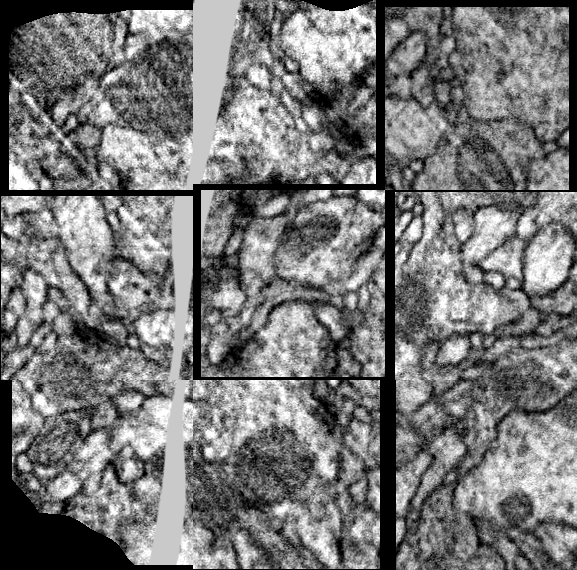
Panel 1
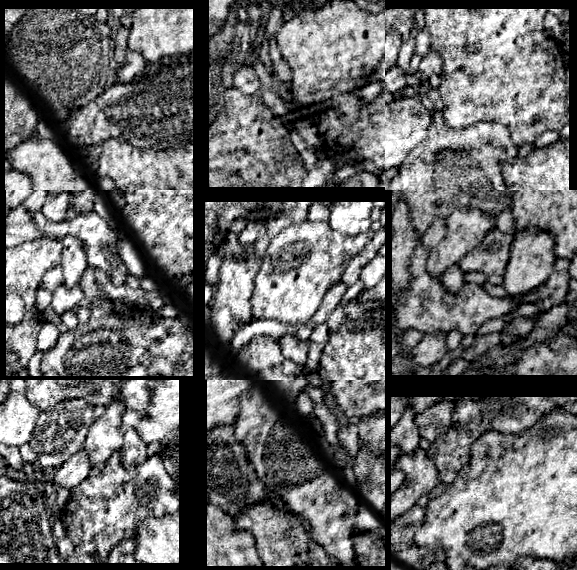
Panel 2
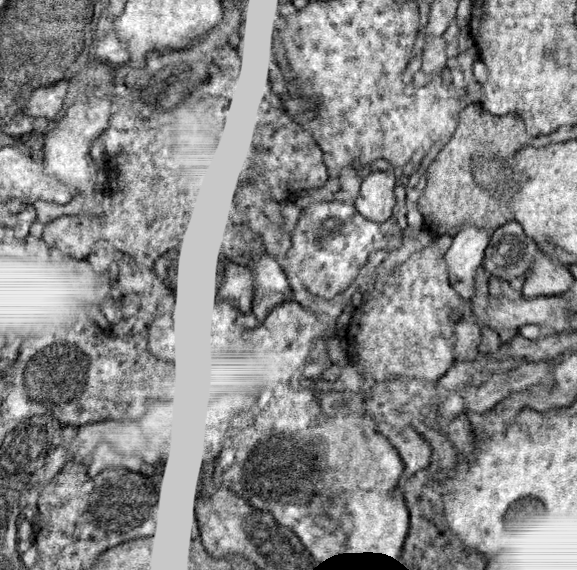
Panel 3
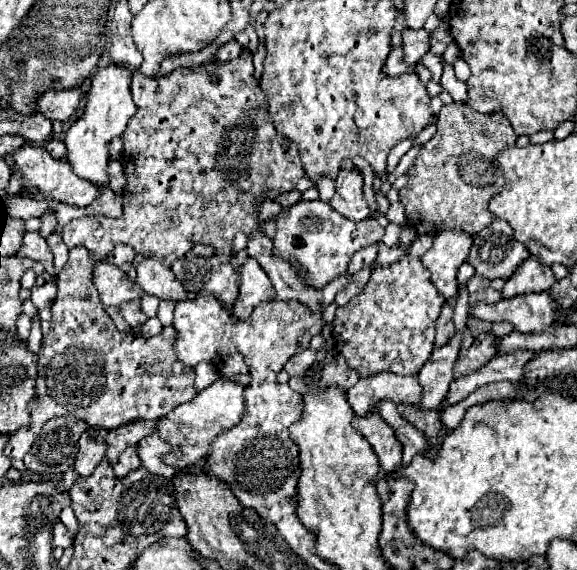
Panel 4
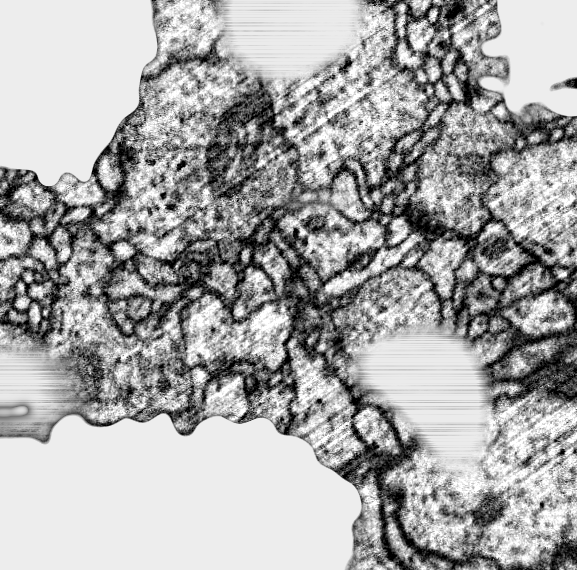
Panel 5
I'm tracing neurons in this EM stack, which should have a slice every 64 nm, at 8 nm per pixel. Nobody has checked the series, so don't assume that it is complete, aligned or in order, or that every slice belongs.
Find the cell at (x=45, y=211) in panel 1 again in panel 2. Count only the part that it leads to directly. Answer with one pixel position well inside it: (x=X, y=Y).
(x=84, y=201)

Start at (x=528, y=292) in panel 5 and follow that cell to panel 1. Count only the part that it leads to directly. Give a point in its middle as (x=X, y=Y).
(x=549, y=257)

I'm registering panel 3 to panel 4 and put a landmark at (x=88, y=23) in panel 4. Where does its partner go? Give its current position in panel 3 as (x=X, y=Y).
(x=65, y=20)

